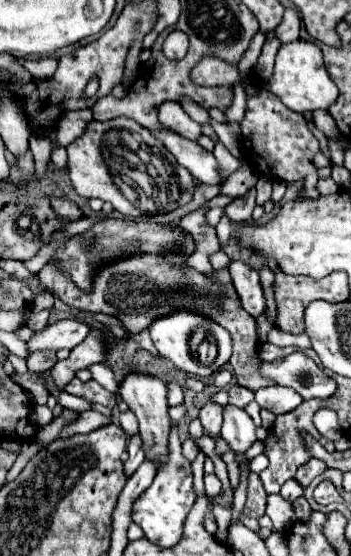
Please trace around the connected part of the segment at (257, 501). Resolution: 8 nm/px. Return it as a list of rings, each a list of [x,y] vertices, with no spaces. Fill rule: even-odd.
[[[250,472],[250,482],[248,482],[248,502],[245,503],[243,512],[250,518],[260,518],[265,515],[268,494],[264,492],[264,486],[258,478],[258,474]]]

